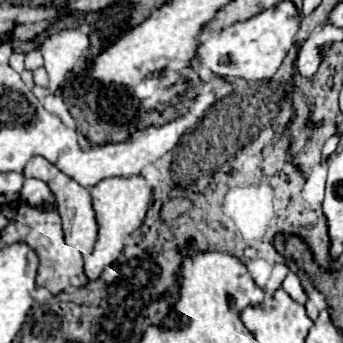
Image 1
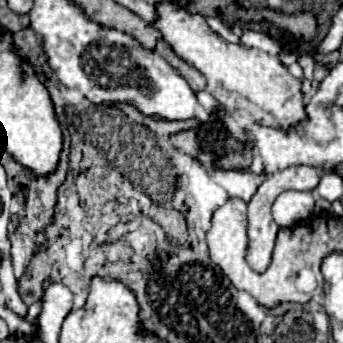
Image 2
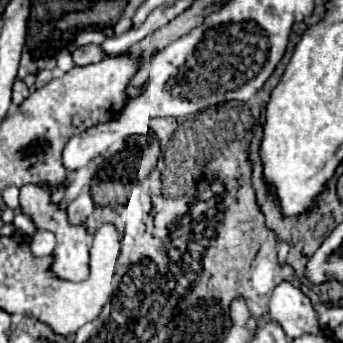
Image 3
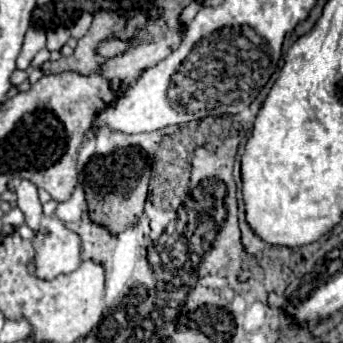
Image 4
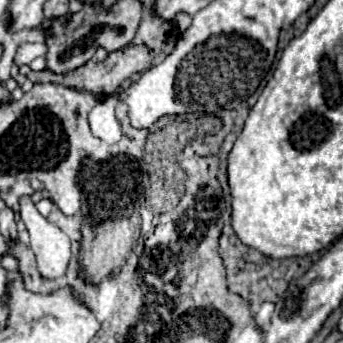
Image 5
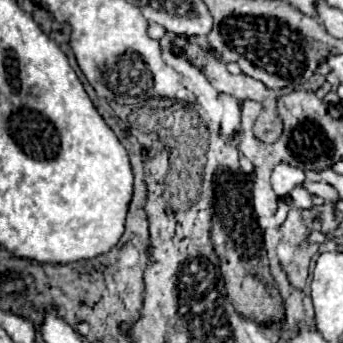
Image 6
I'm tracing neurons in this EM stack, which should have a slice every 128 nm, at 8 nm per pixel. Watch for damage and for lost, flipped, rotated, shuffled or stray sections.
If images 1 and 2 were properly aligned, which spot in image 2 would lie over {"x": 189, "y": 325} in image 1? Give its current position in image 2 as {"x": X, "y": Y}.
{"x": 161, "y": 321}

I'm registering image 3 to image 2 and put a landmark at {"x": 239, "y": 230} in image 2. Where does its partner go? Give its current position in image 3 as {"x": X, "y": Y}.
{"x": 102, "y": 240}

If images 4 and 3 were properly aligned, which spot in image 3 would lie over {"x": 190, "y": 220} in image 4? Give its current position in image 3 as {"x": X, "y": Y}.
{"x": 191, "y": 210}

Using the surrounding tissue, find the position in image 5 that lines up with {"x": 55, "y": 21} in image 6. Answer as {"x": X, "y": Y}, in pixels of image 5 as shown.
{"x": 287, "y": 21}

